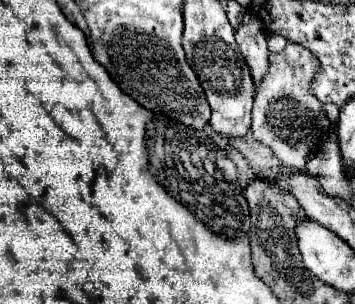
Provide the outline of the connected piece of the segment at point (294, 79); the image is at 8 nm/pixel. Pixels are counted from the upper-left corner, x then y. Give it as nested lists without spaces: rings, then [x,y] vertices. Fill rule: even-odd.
[[[286,44],[280,54],[270,54],[270,68],[256,90],[252,108],[252,132],[258,142],[272,148],[272,152],[286,164],[306,170],[306,156],[314,150],[314,140],[328,130],[322,102],[314,100],[310,80],[318,72],[318,60],[300,44]]]

